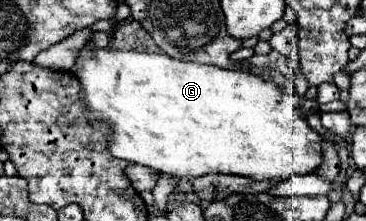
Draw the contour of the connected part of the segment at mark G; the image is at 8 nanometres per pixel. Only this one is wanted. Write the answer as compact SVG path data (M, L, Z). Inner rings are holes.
M87 43L81 51L79 57L73 65L73 75L77 75L77 79L83 85L83 103L87 105L89 113L95 119L107 119L113 127L111 133L111 145L109 151L113 157L117 159L125 159L129 163L137 163L137 165L145 165L151 167L159 173L169 173L173 177L179 179L187 179L187 177L203 177L209 173L227 173L227 175L241 175L241 177L249 177L255 181L287 181L291 177L299 177L299 175L309 175L315 173L319 169L319 165L323 163L323 137L307 123L307 115L311 109L311 101L307 97L301 97L297 93L285 93L281 91L273 81L265 81L259 75L253 73L245 73L245 71L233 71L233 69L221 69L221 67L211 67L211 65L201 65L201 63L187 63L187 61L177 61L171 59L163 53L137 53L137 51L113 51L113 49L97 49L93 43Z

